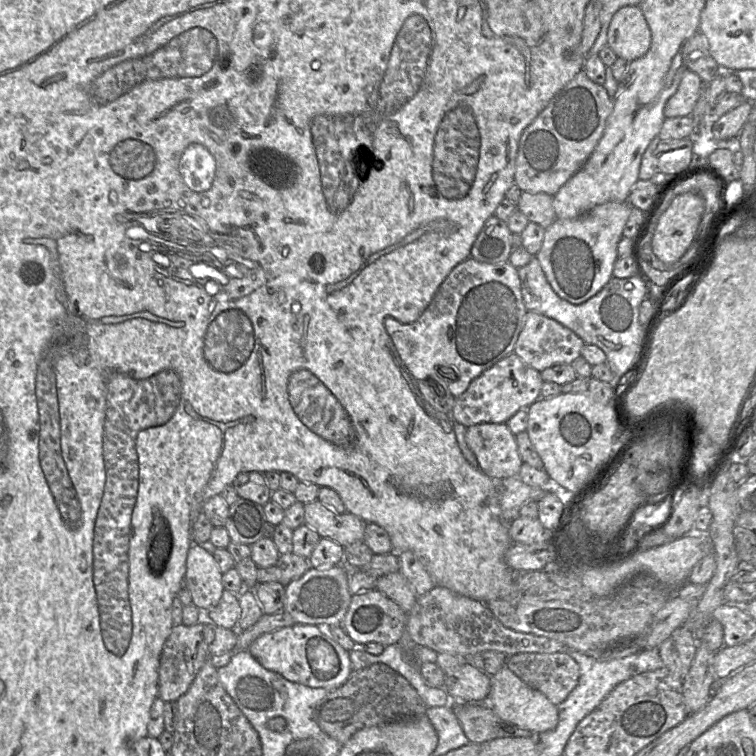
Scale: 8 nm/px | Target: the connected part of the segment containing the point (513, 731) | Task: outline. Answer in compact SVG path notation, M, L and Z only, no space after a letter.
M453 701L450 706L471 743L532 735L530 731L502 720L486 702Z

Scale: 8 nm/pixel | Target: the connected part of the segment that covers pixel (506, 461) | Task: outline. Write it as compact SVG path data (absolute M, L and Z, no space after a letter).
M480 423L467 427L465 440L477 458L478 467L493 480L502 481L518 475L522 459L516 437L506 423Z

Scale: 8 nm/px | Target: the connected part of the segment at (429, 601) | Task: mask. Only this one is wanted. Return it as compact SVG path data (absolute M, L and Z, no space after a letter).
M435 586L417 597L413 608L408 612L407 631L414 646L426 646L437 653L451 655L472 656L492 650L510 656L524 652L566 652L570 649L559 641L507 628L485 602L459 595L441 586Z

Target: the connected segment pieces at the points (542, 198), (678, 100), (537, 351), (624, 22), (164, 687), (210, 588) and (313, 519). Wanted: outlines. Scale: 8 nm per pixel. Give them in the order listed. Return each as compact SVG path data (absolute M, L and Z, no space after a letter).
M523 191L517 209L527 217L529 222L535 222L543 228L549 227L557 219L553 207L553 196L544 192Z
M686 69L676 92L665 105L665 118L691 116L704 85L698 74Z
M527 311L524 326L518 336L513 353L530 367L541 372L555 365L571 364L581 355L584 344L577 334L556 320L538 312Z
M638 5L620 8L608 29L608 46L618 58L634 61L644 56L651 46L651 30Z
M204 624L174 625L166 639L159 663L158 697L164 702L176 702L187 692L204 663L212 657L204 639Z
M192 544L187 554L184 584L194 606L211 610L219 604L224 591L222 576L213 554L200 544Z
M319 500L304 504L305 523L321 538L329 538L346 547L364 539L366 522L348 512L336 513Z

